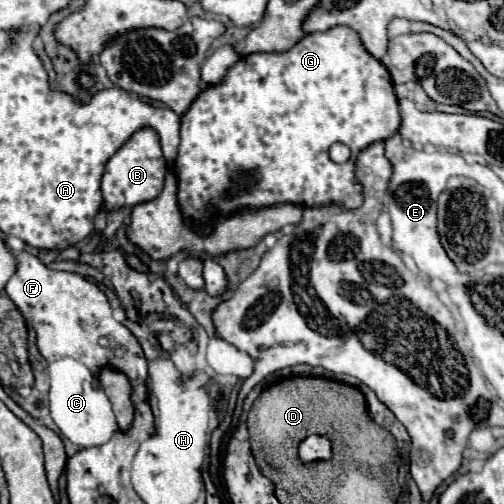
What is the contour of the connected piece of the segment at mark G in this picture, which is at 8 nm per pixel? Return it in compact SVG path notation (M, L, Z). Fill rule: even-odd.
M336 25L336 27L322 31L322 33L308 33L290 51L284 51L284 53L252 53L252 55L240 57L240 61L230 67L226 77L220 83L208 85L204 91L200 91L200 95L192 101L188 111L180 117L180 139L182 141L180 141L178 157L174 161L174 173L178 179L178 205L180 205L182 217L186 223L192 225L192 229L198 235L210 235L216 217L224 217L224 215L230 217L230 215L236 215L240 211L274 207L274 205L282 205L282 203L304 205L304 207L340 205L346 211L358 209L358 207L362 207L364 191L362 191L362 185L358 183L356 173L354 173L356 159L358 159L362 149L366 149L368 145L372 145L376 141L390 139L392 135L398 133L398 129L400 129L400 111L398 111L398 99L396 99L396 93L392 87L390 73L378 59L374 59L364 49L358 33L348 25ZM332 143L344 143L350 147L352 155L346 163L338 165L330 159L328 149Z

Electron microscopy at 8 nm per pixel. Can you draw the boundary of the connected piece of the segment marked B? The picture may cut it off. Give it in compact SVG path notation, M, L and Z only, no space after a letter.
M140 129L134 133L126 145L106 163L106 173L102 179L102 195L104 195L104 209L114 211L120 207L134 207L146 201L152 201L162 193L166 175L166 161L162 157L160 141L156 131Z

